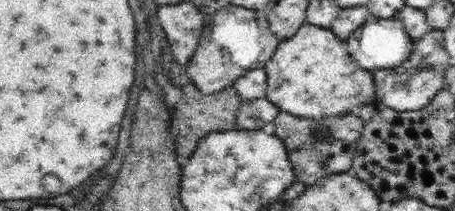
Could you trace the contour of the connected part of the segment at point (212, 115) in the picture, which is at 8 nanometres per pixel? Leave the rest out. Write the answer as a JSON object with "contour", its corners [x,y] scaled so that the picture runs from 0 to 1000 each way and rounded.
{"contour":[[[418,389],[402,408],[402,464],[382,502],[378,597],[385,635],[385,716],[393,720],[398,739],[420,739],[433,673],[451,645],[451,635],[470,630],[477,621],[512,616],[521,569],[521,531],[525,493],[532,479],[521,455],[521,431],[512,427],[514,408],[484,427],[481,441],[446,445],[426,389]]]}

